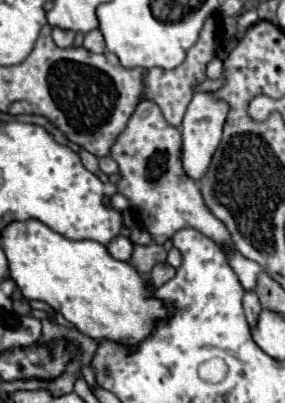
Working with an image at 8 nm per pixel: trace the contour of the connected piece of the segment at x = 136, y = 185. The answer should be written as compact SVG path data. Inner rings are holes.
M141 101L139 103L139 107L135 109L135 113L129 119L127 129L119 135L117 143L113 145L111 155L117 161L119 175L121 175L121 179L117 183L117 191L129 199L131 209L135 211L137 219L141 219L141 225L151 233L155 243L163 245L179 229L191 227L191 229L201 231L209 239L213 239L223 251L235 251L235 245L231 241L231 235L229 235L227 227L215 215L211 215L211 211L203 203L203 195L201 195L199 187L183 171L183 165L181 165L181 131L171 127L167 121L163 121L163 115L161 115L161 111L159 111L159 107L155 103L149 103L149 101Z

